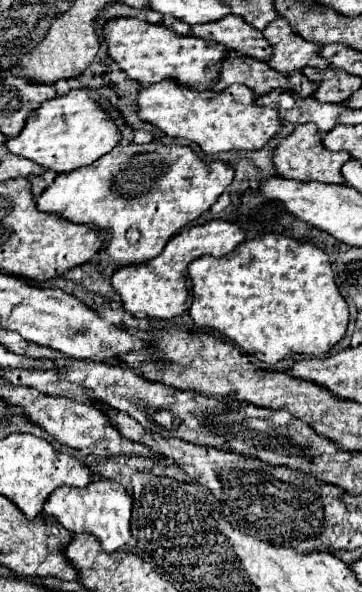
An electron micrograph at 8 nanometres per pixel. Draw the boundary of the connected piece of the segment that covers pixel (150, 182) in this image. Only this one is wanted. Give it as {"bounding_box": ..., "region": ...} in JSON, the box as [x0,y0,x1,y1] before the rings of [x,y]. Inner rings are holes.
{"bounding_box":[38,141,234,265],"region":[[[152,141],[148,145],[130,143],[114,147],[108,155],[102,155],[96,163],[58,175],[54,183],[38,199],[38,209],[46,213],[56,213],[72,223],[108,229],[108,251],[100,253],[100,265],[144,263],[154,259],[170,241],[170,237],[174,237],[182,227],[186,227],[188,223],[198,219],[204,211],[208,211],[216,203],[216,199],[224,193],[224,189],[232,183],[232,179],[234,169],[228,163],[202,161],[196,153],[192,153],[190,147],[164,145],[160,141]],[[128,229],[138,229],[140,241],[128,243],[126,241]]]}

